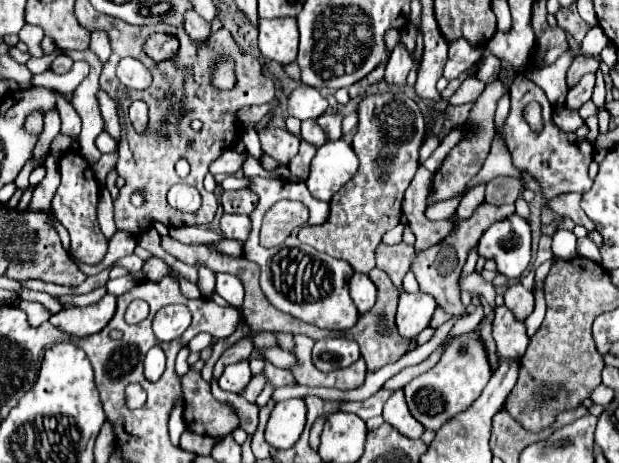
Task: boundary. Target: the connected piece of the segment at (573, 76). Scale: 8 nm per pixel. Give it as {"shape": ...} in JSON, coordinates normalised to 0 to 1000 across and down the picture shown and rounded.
{"shape":[[[932,121],[926,130],[919,156],[916,156],[916,181],[919,181],[919,190],[926,190],[939,173],[942,160],[964,156],[964,147],[968,147],[968,130],[964,125],[958,125],[958,121]]]}

